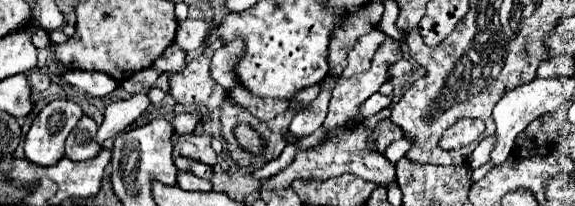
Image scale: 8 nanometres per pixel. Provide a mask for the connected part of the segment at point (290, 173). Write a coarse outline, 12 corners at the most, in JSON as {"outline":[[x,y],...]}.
{"outline":[[392,37],[366,73],[338,77],[324,143],[298,151],[262,189],[344,173],[386,187],[396,171],[368,147],[360,107],[402,59]]}

